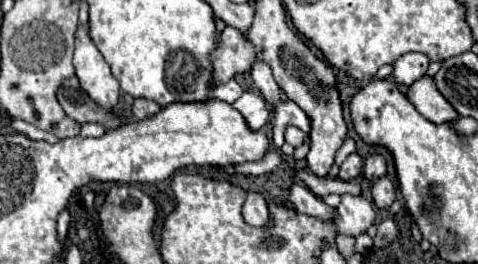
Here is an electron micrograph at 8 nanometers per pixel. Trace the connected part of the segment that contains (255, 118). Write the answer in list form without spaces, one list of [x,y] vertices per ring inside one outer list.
[[[245,91],[235,103],[233,103],[233,107],[237,109],[237,111],[241,111],[241,115],[245,117],[245,121],[247,121],[247,125],[251,127],[251,129],[261,129],[265,123],[267,123],[267,119],[269,119],[269,109],[267,109],[267,103],[265,103],[265,99],[259,95],[259,93],[253,93],[253,91]]]

